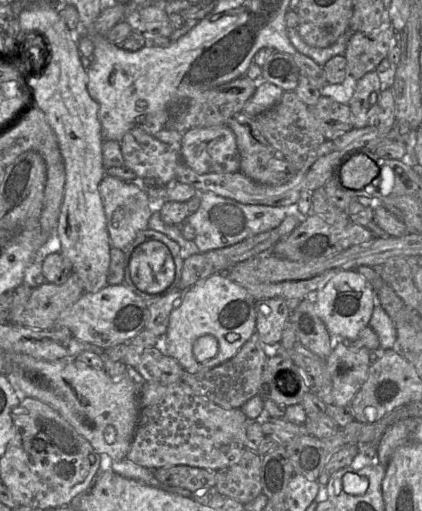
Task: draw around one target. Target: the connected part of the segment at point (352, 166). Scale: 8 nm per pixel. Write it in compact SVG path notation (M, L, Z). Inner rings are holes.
M365 154L352 156L342 167L338 164L338 181L350 189L362 189L372 182L381 171L373 159Z

